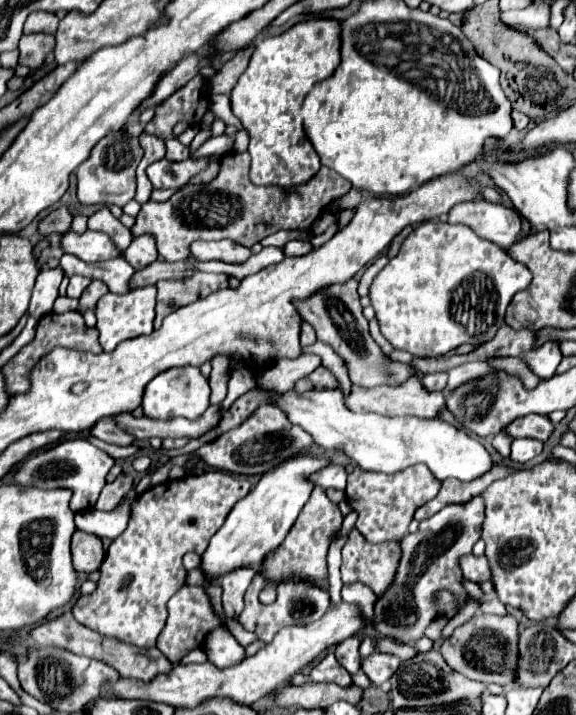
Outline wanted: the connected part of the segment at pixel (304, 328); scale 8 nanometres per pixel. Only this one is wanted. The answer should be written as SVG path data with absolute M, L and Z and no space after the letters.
M301 322L301 334L299 334L299 340L301 340L301 346L309 346L309 344L313 344L313 342L317 340L315 330L313 330L311 324Z

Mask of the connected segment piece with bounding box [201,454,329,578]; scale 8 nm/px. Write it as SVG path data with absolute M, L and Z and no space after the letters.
M297 454L281 462L273 470L265 472L261 480L257 482L257 486L233 506L223 528L211 538L211 544L203 554L201 570L207 576L217 578L241 566L259 564L267 558L267 554L275 552L279 544L285 540L285 536L289 534L291 526L295 524L299 512L303 510L303 506L307 504L315 488L309 476L313 472L319 472L327 464L329 464L327 458L319 458L311 454Z

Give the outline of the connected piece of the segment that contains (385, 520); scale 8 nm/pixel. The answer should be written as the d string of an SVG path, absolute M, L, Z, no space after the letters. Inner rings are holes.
M425 464L409 466L397 474L381 474L381 472L367 472L359 466L347 478L347 502L353 510L359 512L357 530L369 542L385 542L385 540L401 540L407 534L407 528L413 520L413 512L437 496L441 482L425 468Z

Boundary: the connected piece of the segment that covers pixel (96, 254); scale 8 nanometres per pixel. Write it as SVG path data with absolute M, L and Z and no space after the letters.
M87 230L81 236L73 232L63 234L61 246L63 246L63 252L69 252L81 258L83 262L101 262L101 260L111 260L123 254L121 250L117 250L117 246L111 242L109 236L105 236L103 232L99 234L91 230Z

